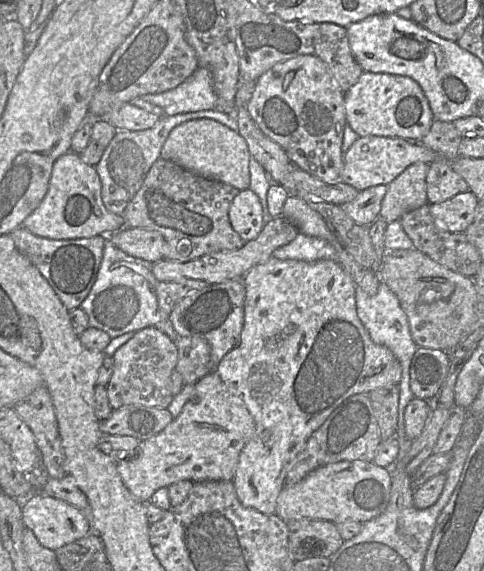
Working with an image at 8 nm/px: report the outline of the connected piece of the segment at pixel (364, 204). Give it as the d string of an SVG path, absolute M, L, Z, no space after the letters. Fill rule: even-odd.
M387 185L373 186L359 191L354 200L339 206L357 224L369 226L379 217L386 191Z

